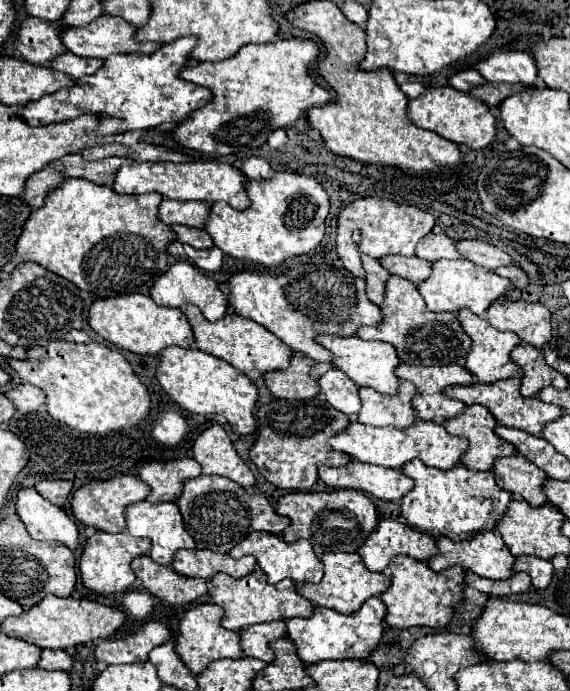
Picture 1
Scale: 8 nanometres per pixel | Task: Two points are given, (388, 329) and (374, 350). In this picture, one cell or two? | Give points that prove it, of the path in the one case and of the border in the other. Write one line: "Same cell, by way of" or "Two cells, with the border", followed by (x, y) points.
Two cells, with the border (356, 335), (360, 337), (360, 339), (378, 340), (393, 345), (393, 348), (396, 348), (397, 356), (400, 358), (401, 363)

